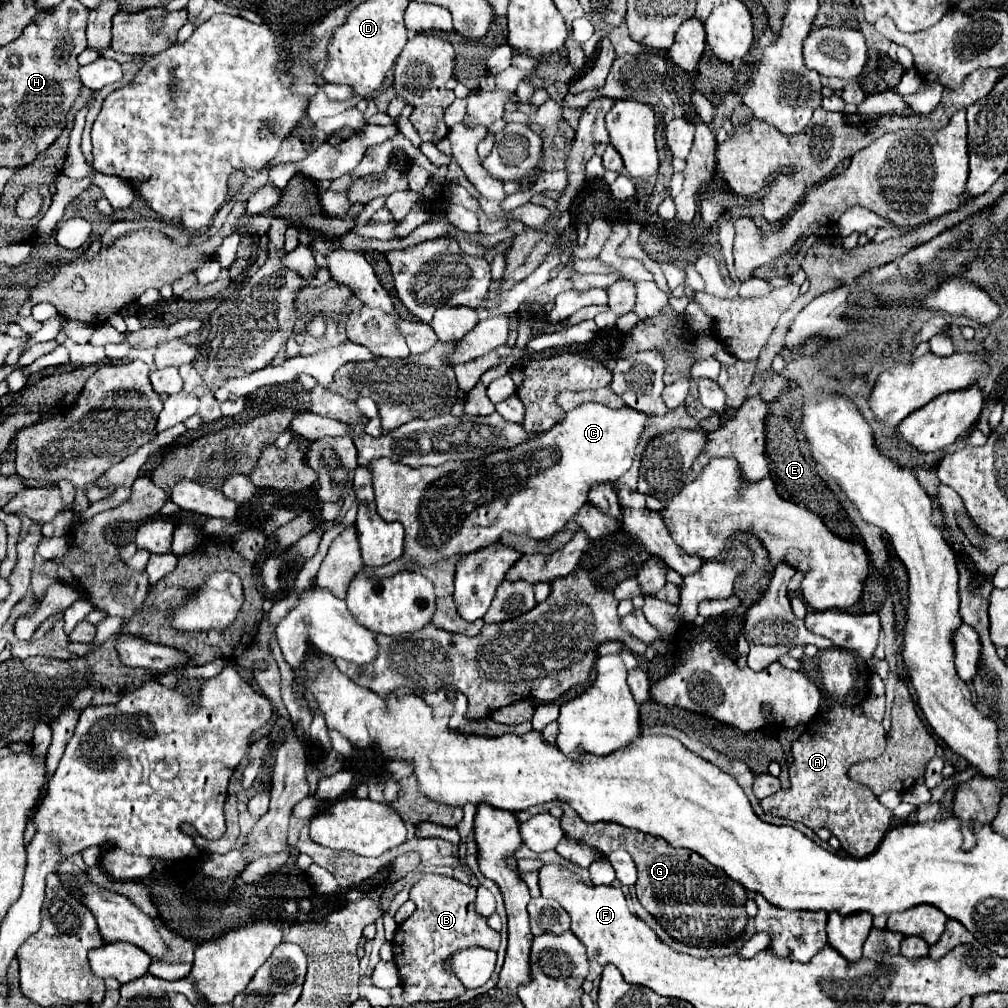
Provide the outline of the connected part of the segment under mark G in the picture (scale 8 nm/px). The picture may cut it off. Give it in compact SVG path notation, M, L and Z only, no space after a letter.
M567 804L559 806L563 810L563 832L575 840L587 842L591 848L603 852L603 856L609 856L613 850L627 850L637 866L637 882L635 882L635 892L637 900L641 906L663 926L663 930L677 942L689 944L689 946L725 946L737 940L745 932L747 924L747 912L745 912L745 902L747 902L747 892L741 888L741 884L735 884L721 868L711 866L703 856L697 852L685 850L685 848L671 848L665 840L659 840L655 836L647 836L645 832L631 830L619 824L603 822L603 824L587 824L579 818L579 814L573 808L567 808Z

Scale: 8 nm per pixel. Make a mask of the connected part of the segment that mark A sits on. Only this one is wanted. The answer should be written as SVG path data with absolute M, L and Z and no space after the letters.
M831 648L831 650L823 650L821 652L821 656L819 656L819 668L823 672L823 684L825 684L827 692L831 696L835 696L837 700L835 700L835 704L833 704L831 710L821 712L811 722L811 732L801 734L801 738L793 744L793 764L789 766L791 788L789 790L779 790L773 796L765 798L761 802L761 808L763 808L765 814L781 816L781 818L787 818L791 822L805 824L807 828L827 828L833 836L839 838L841 848L845 852L849 852L855 858L863 858L863 856L869 856L871 852L875 852L875 848L879 848L881 840L885 838L885 834L887 834L887 830L891 826L893 812L889 808L885 808L869 788L865 788L859 782L849 780L849 776L847 776L847 770L853 764L857 764L861 760L879 758L885 752L885 730L883 730L883 726L879 722L867 718L867 716L853 716L851 708L841 706L845 694L853 686L853 676L851 676L853 666L855 666L853 664L853 652L839 650L839 648Z

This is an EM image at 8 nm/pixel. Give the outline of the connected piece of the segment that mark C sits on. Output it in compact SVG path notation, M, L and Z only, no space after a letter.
M585 402L567 412L565 420L555 428L543 432L537 440L519 444L509 450L493 452L479 460L447 462L443 466L411 468L387 458L371 462L375 502L378 514L387 522L401 522L405 528L405 554L381 568L365 568L367 576L391 576L407 570L411 562L435 564L459 554L475 552L477 548L497 542L505 532L527 534L535 540L551 538L561 532L565 524L587 502L587 492L593 482L615 482L633 464L635 448L647 426L647 414L633 408L607 408L599 402Z

